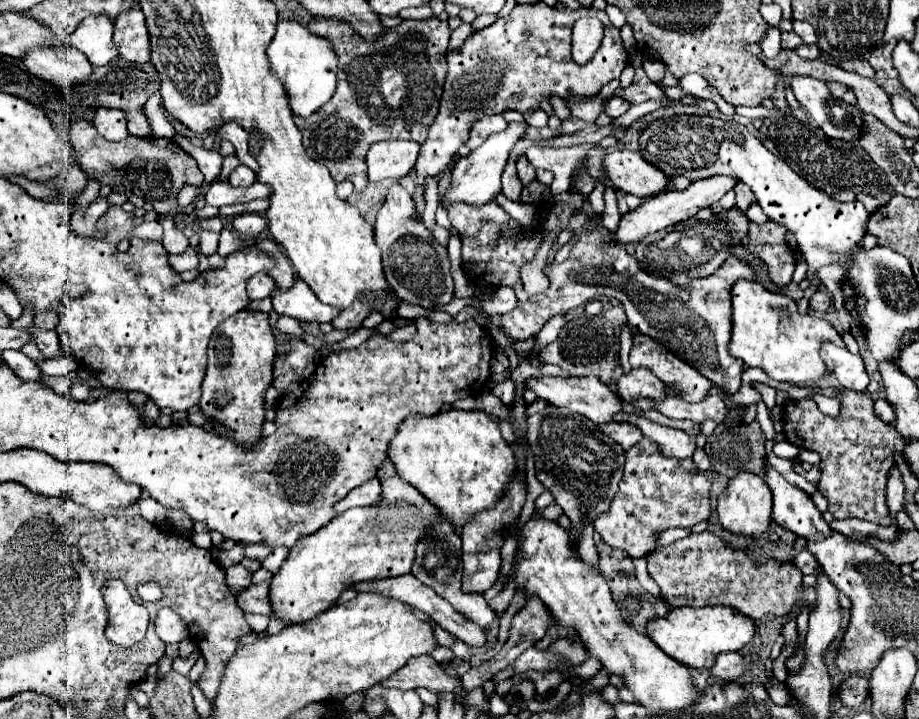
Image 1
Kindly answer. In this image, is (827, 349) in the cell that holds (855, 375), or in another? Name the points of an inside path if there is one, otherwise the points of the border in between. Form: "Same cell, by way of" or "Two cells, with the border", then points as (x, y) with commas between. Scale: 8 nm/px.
Same cell, by way of (844, 358)

